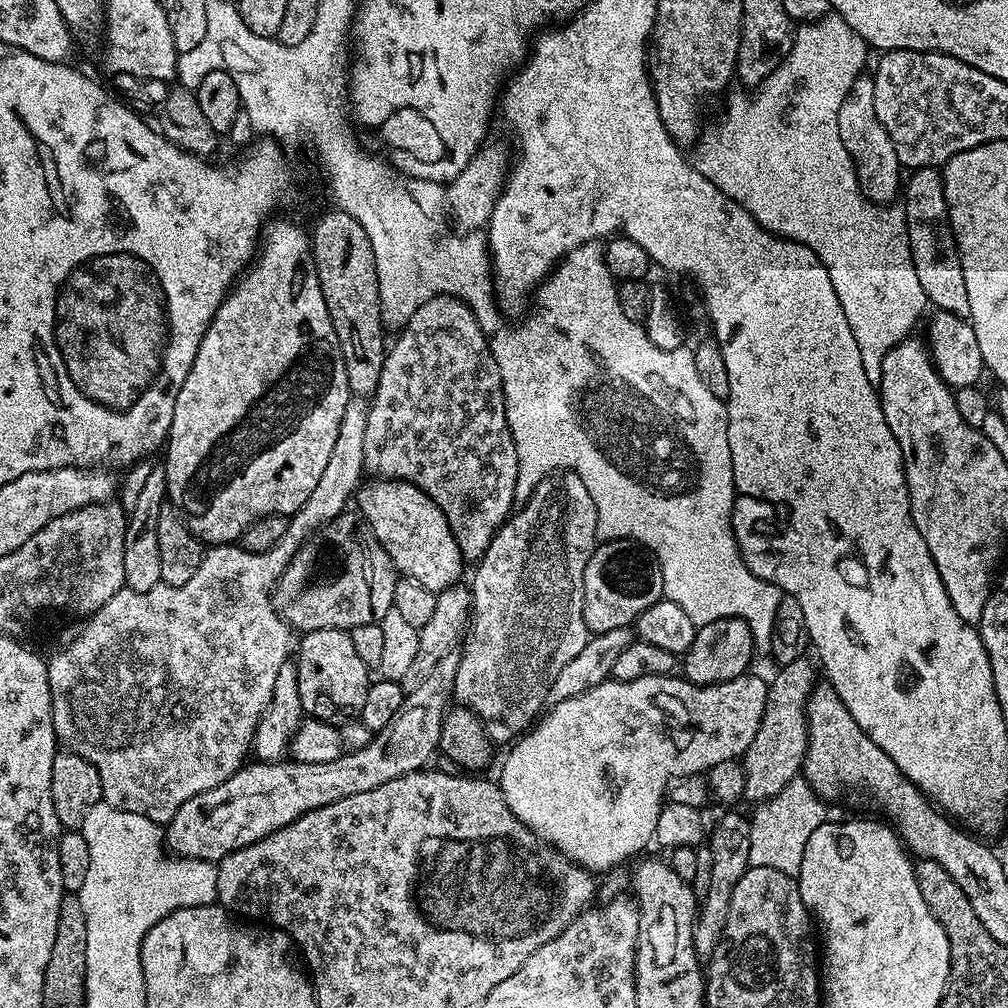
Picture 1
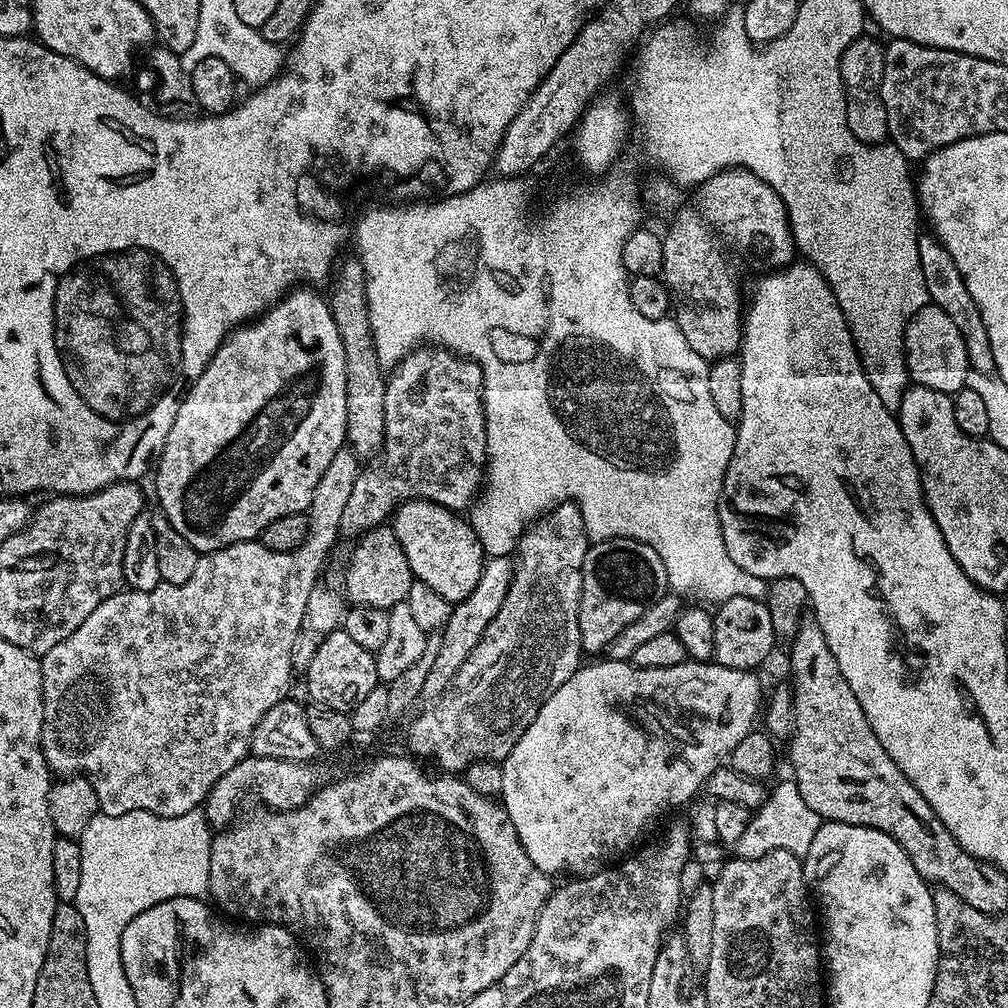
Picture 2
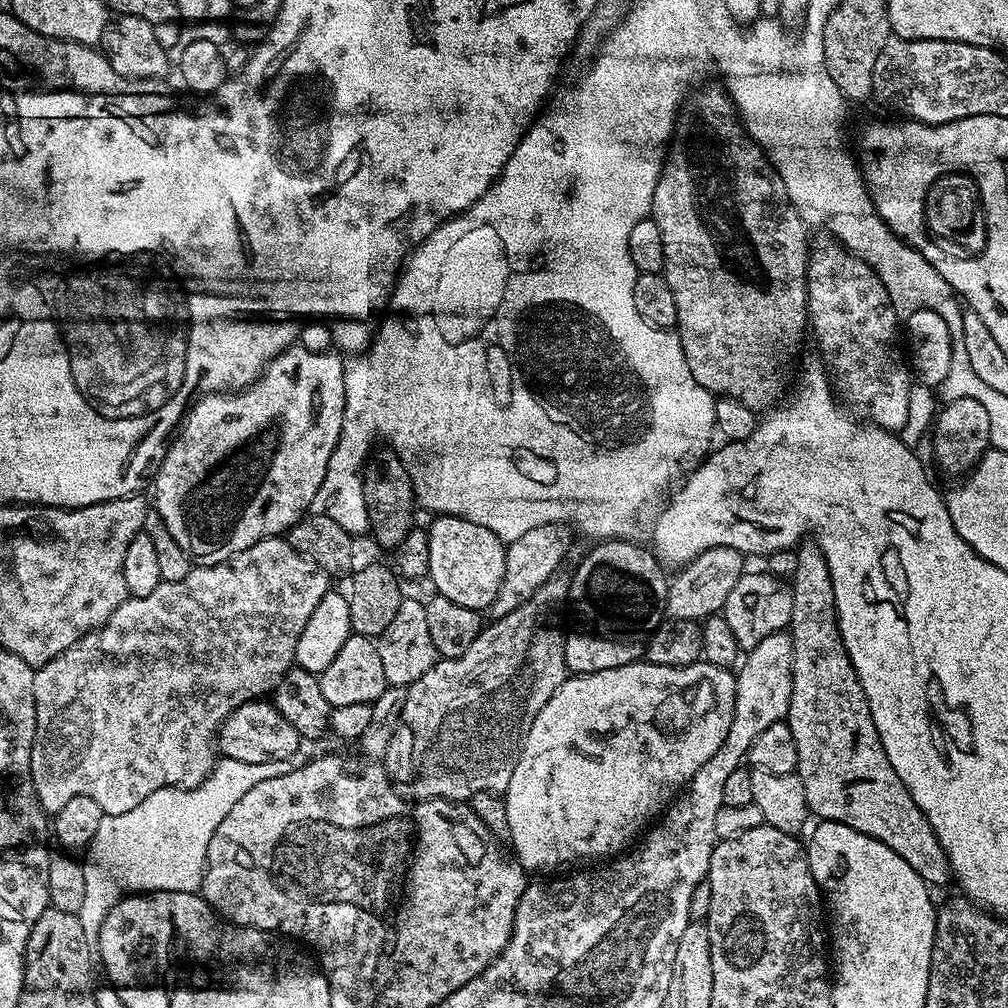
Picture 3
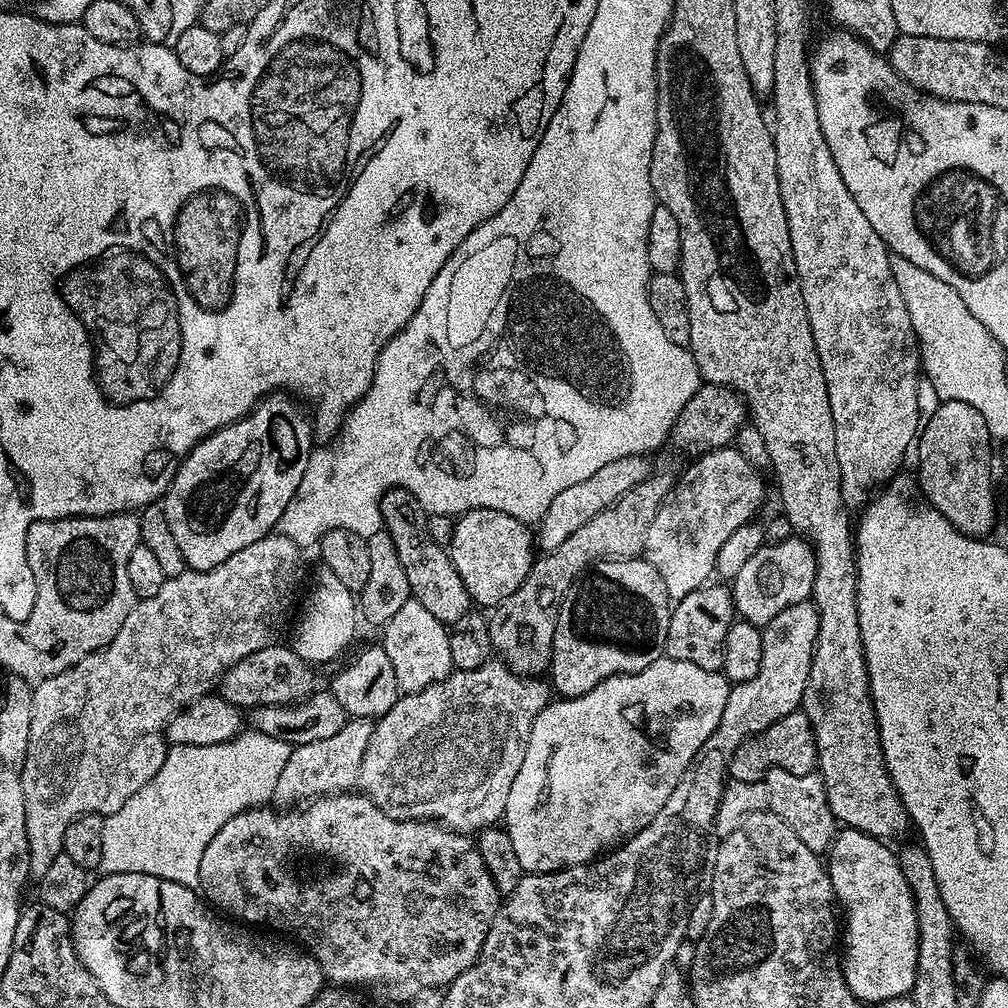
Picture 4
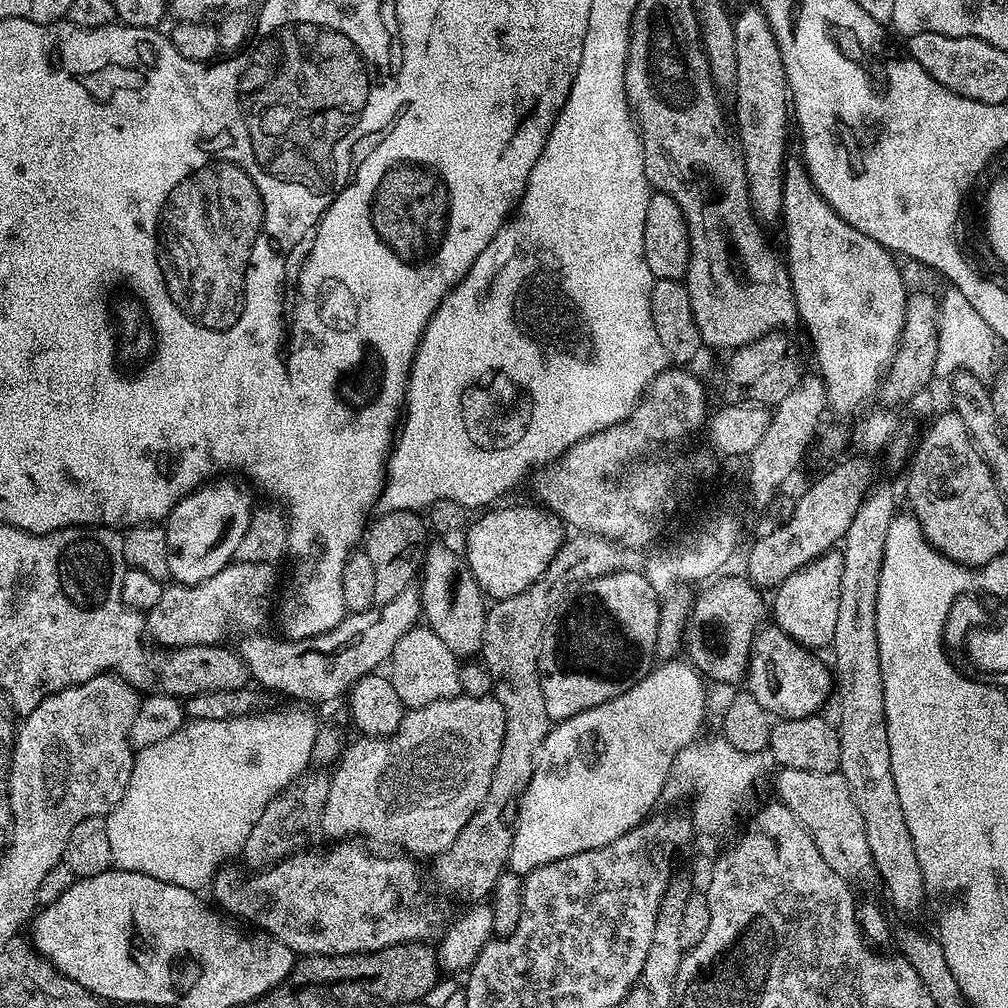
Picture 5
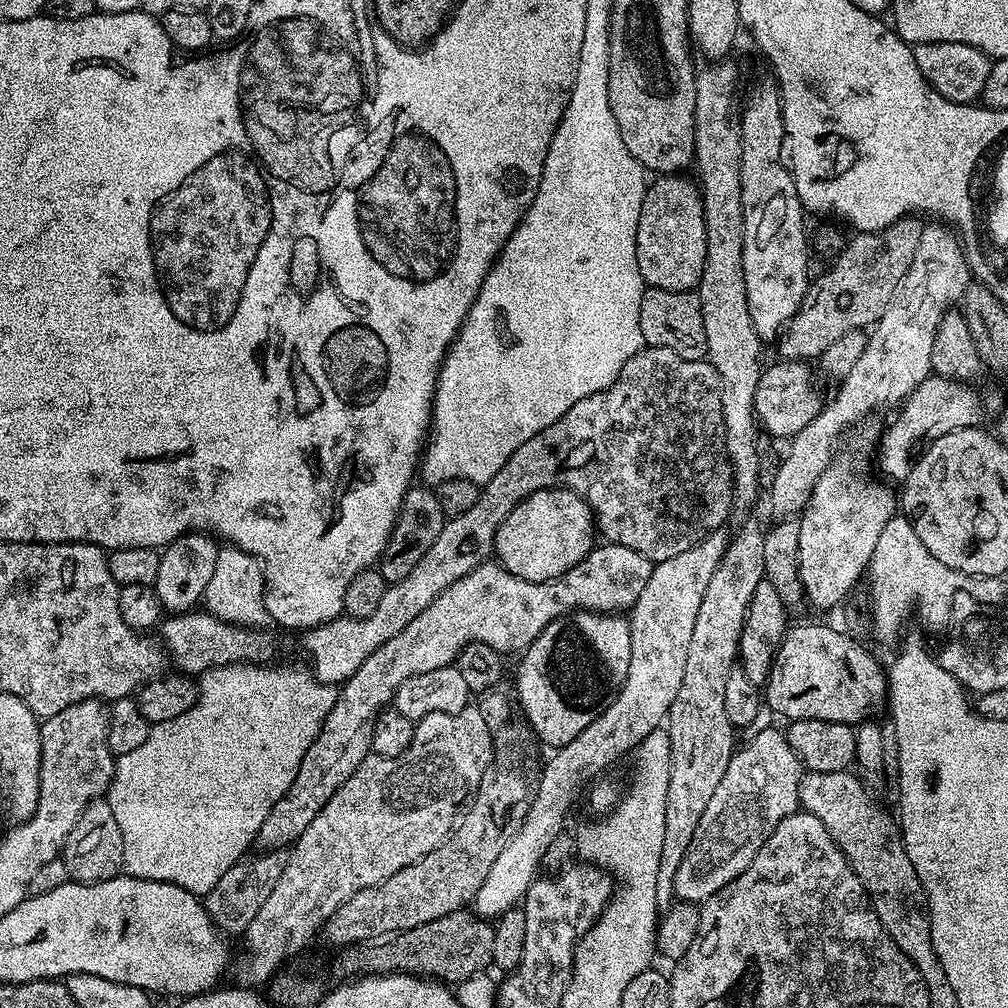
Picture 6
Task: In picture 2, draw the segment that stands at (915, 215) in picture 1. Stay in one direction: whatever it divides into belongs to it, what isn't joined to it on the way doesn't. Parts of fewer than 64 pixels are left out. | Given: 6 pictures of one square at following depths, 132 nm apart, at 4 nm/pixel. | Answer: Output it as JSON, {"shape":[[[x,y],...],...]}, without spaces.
{"shape":[[[920,234],[917,235],[916,241],[918,242],[918,262],[922,266],[922,278],[926,282],[929,301],[944,310],[951,321],[958,326],[962,341],[966,344],[969,369],[980,372],[984,376],[993,375],[996,371],[996,363],[994,352],[990,350],[990,338],[986,334],[986,326],[982,322],[982,314],[974,298],[970,298],[970,290],[966,290],[966,282],[958,266],[954,266],[954,258],[950,258],[950,254],[944,249],[940,236]]]}

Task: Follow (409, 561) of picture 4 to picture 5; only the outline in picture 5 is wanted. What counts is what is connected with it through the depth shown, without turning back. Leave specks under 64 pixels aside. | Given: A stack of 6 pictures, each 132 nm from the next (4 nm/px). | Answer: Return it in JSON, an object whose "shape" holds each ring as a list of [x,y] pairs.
{"shape":[[[436,542],[429,543],[422,557],[422,571],[418,576],[418,591],[420,594],[420,607],[422,609],[423,619],[426,621],[427,627],[434,630],[434,634],[438,634],[438,638],[442,638],[442,642],[446,642],[446,646],[457,658],[472,658],[472,656],[481,651],[484,646],[484,631],[486,630],[486,597],[480,591],[478,582],[474,578],[474,574],[468,569],[465,557],[460,556],[452,548],[447,548],[447,543]]]}

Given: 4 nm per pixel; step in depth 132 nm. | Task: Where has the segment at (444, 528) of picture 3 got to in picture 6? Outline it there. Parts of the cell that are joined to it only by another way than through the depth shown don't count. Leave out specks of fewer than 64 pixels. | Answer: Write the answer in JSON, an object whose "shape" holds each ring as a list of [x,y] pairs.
{"shape":[[[543,488],[514,506],[506,522],[498,526],[494,556],[510,574],[526,582],[545,584],[578,566],[592,552],[597,540],[592,508],[579,494],[569,488]]]}

